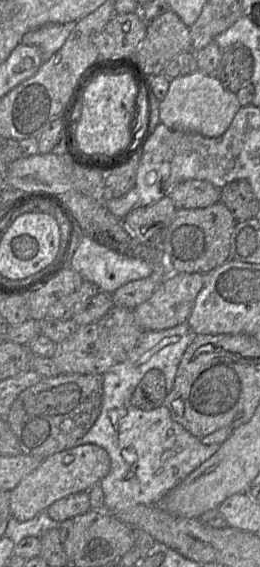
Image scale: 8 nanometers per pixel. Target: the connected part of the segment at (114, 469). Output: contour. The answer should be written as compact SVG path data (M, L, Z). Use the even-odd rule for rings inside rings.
M187 322L169 329L143 331L129 356L103 373L104 392L100 415L73 447L90 443L102 447L108 453L110 471L100 481L105 510L108 512L118 512L139 504L156 504L221 446L204 445L171 418L165 403L152 410L141 410L131 404L133 392L151 369L163 372L166 392L170 393L179 363L193 336Z

